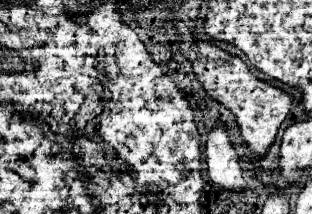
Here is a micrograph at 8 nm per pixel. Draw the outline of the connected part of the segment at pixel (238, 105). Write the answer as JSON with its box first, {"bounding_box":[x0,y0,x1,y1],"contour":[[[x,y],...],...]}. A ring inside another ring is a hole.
{"bounding_box":[180,34,292,154],"contour":[[[180,34],[180,50],[182,54],[194,64],[194,72],[200,80],[200,84],[206,88],[206,92],[222,102],[234,116],[242,130],[242,138],[250,146],[254,154],[264,154],[268,146],[274,142],[278,126],[284,122],[290,106],[292,106],[292,94],[262,82],[256,78],[250,68],[244,68],[244,60],[224,60],[220,54],[220,48],[216,52],[204,52],[204,46],[212,46],[212,42],[194,42],[186,34]],[[232,96],[232,98],[230,98]]]}

